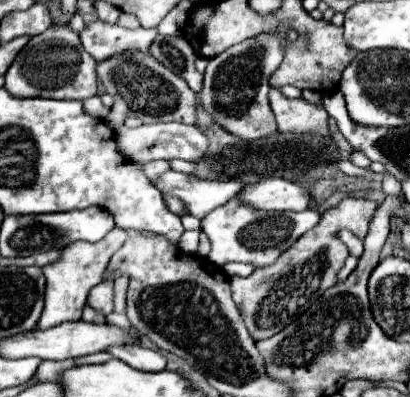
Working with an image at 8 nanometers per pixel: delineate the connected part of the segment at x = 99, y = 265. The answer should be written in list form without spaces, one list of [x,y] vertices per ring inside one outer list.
[[[113,228],[103,240],[89,244],[89,242],[73,242],[71,246],[63,248],[61,260],[47,264],[43,268],[43,274],[47,278],[47,288],[45,288],[45,306],[43,314],[35,326],[35,330],[45,330],[51,326],[57,326],[61,322],[73,322],[81,318],[81,310],[87,302],[89,290],[103,280],[103,270],[107,268],[109,258],[125,244],[127,232],[121,228]]]

